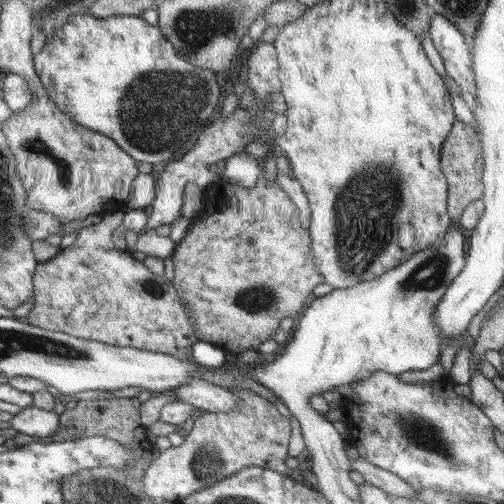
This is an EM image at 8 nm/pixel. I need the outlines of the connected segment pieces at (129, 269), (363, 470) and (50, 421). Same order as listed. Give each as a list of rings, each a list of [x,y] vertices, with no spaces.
[[[123,212],[101,214],[101,220],[95,218],[95,222],[79,230],[71,246],[59,250],[51,260],[39,264],[37,274],[33,274],[33,286],[37,288],[33,294],[33,310],[27,312],[23,320],[43,330],[63,332],[75,338],[103,342],[107,346],[163,352],[179,358],[179,362],[189,362],[187,348],[195,342],[197,334],[193,334],[195,330],[191,330],[183,314],[183,304],[179,304],[179,294],[175,294],[177,288],[173,288],[169,282],[159,284],[159,276],[155,276],[143,262],[137,262],[127,250],[119,250],[113,242],[113,232],[121,228],[123,216]]]
[[[357,458],[357,460],[351,460],[351,470],[359,472],[365,480],[365,484],[373,484],[377,488],[381,488],[383,492],[391,494],[391,496],[397,496],[397,498],[405,498],[405,500],[413,500],[415,498],[415,488],[407,482],[403,482],[399,476],[387,472],[387,470],[381,470],[373,464],[369,464],[367,460],[363,458]]]
[[[31,406],[31,408],[25,408],[19,414],[11,416],[9,428],[15,430],[17,434],[25,434],[31,438],[45,438],[45,436],[51,436],[53,432],[57,432],[59,416],[55,414],[55,410],[45,412],[45,410]]]

